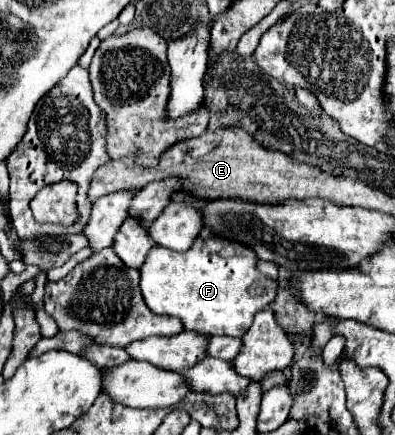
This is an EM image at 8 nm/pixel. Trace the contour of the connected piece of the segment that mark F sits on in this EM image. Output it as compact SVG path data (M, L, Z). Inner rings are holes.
M209 237L197 239L185 253L153 247L141 267L141 291L147 307L157 315L179 317L185 329L207 335L243 337L253 317L277 297L277 281L257 271L259 257L245 243Z

